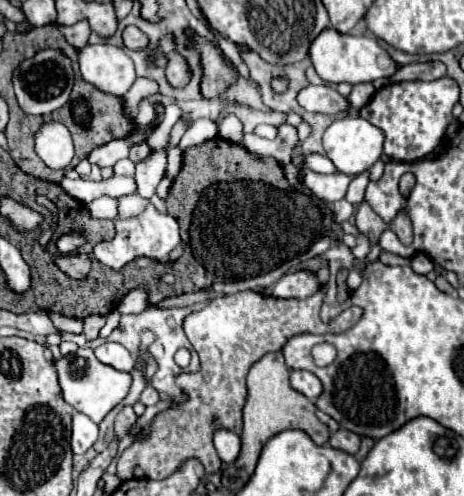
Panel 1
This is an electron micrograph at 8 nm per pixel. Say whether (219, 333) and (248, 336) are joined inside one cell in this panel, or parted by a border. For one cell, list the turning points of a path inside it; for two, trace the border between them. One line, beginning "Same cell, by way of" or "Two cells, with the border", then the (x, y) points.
Same cell, by way of (234, 329)

